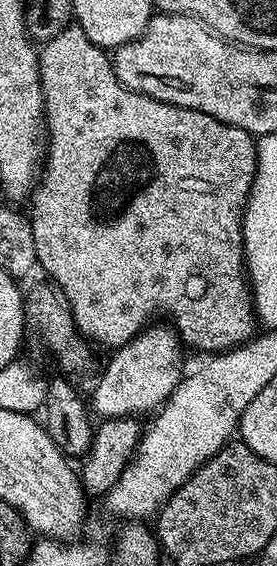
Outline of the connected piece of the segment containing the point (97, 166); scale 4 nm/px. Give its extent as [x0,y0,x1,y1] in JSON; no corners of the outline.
[29,24,257,352]

